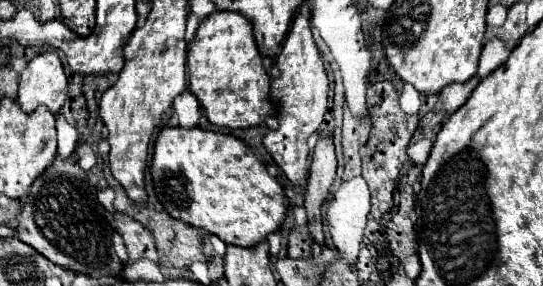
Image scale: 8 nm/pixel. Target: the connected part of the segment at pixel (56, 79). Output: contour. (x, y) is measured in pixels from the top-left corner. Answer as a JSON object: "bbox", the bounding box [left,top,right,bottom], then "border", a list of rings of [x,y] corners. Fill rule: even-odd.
{"bbox":[17,52,67,114],"border":[[[55,52],[35,56],[21,72],[17,102],[25,112],[33,112],[37,106],[47,106],[57,114],[67,100],[67,76],[63,64]]]}

